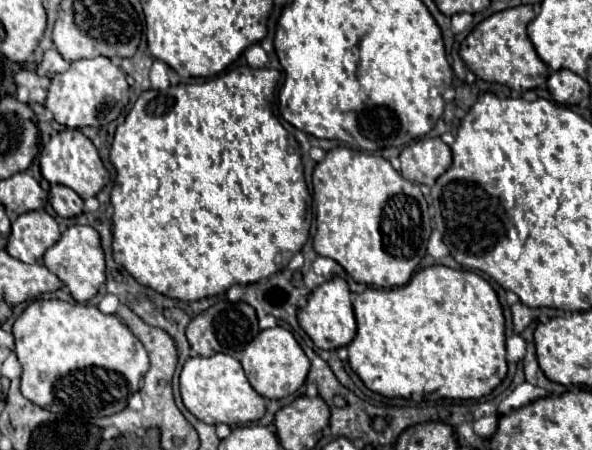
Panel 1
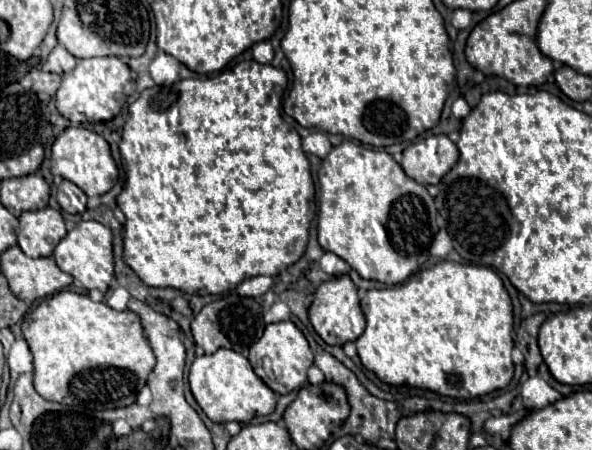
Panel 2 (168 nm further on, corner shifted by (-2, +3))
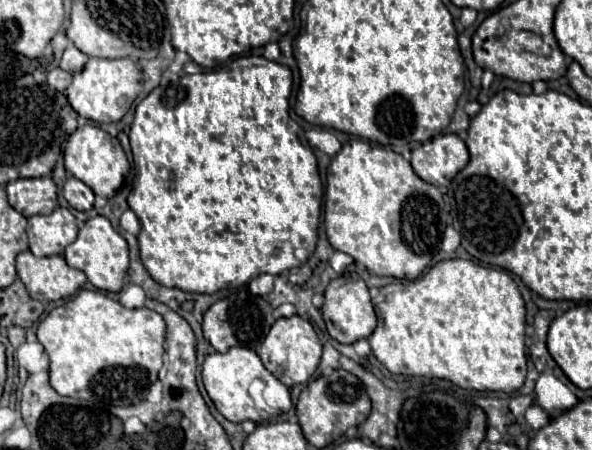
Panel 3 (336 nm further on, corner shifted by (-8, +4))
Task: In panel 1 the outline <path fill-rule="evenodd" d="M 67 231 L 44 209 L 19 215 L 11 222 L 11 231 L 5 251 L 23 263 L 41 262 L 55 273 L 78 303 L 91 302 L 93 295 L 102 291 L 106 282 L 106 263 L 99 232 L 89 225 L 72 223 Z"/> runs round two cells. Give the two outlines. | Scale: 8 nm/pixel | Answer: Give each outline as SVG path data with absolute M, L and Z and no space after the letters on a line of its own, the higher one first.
M44 209L19 215L11 222L5 251L23 263L41 262L42 256L60 238L62 225Z
M72 223L67 231L63 229L60 238L49 247L42 256L41 263L55 273L62 281L63 287L67 288L72 299L78 303L91 302L93 295L102 291L106 282L106 263L103 248L100 242L99 232L89 225Z

